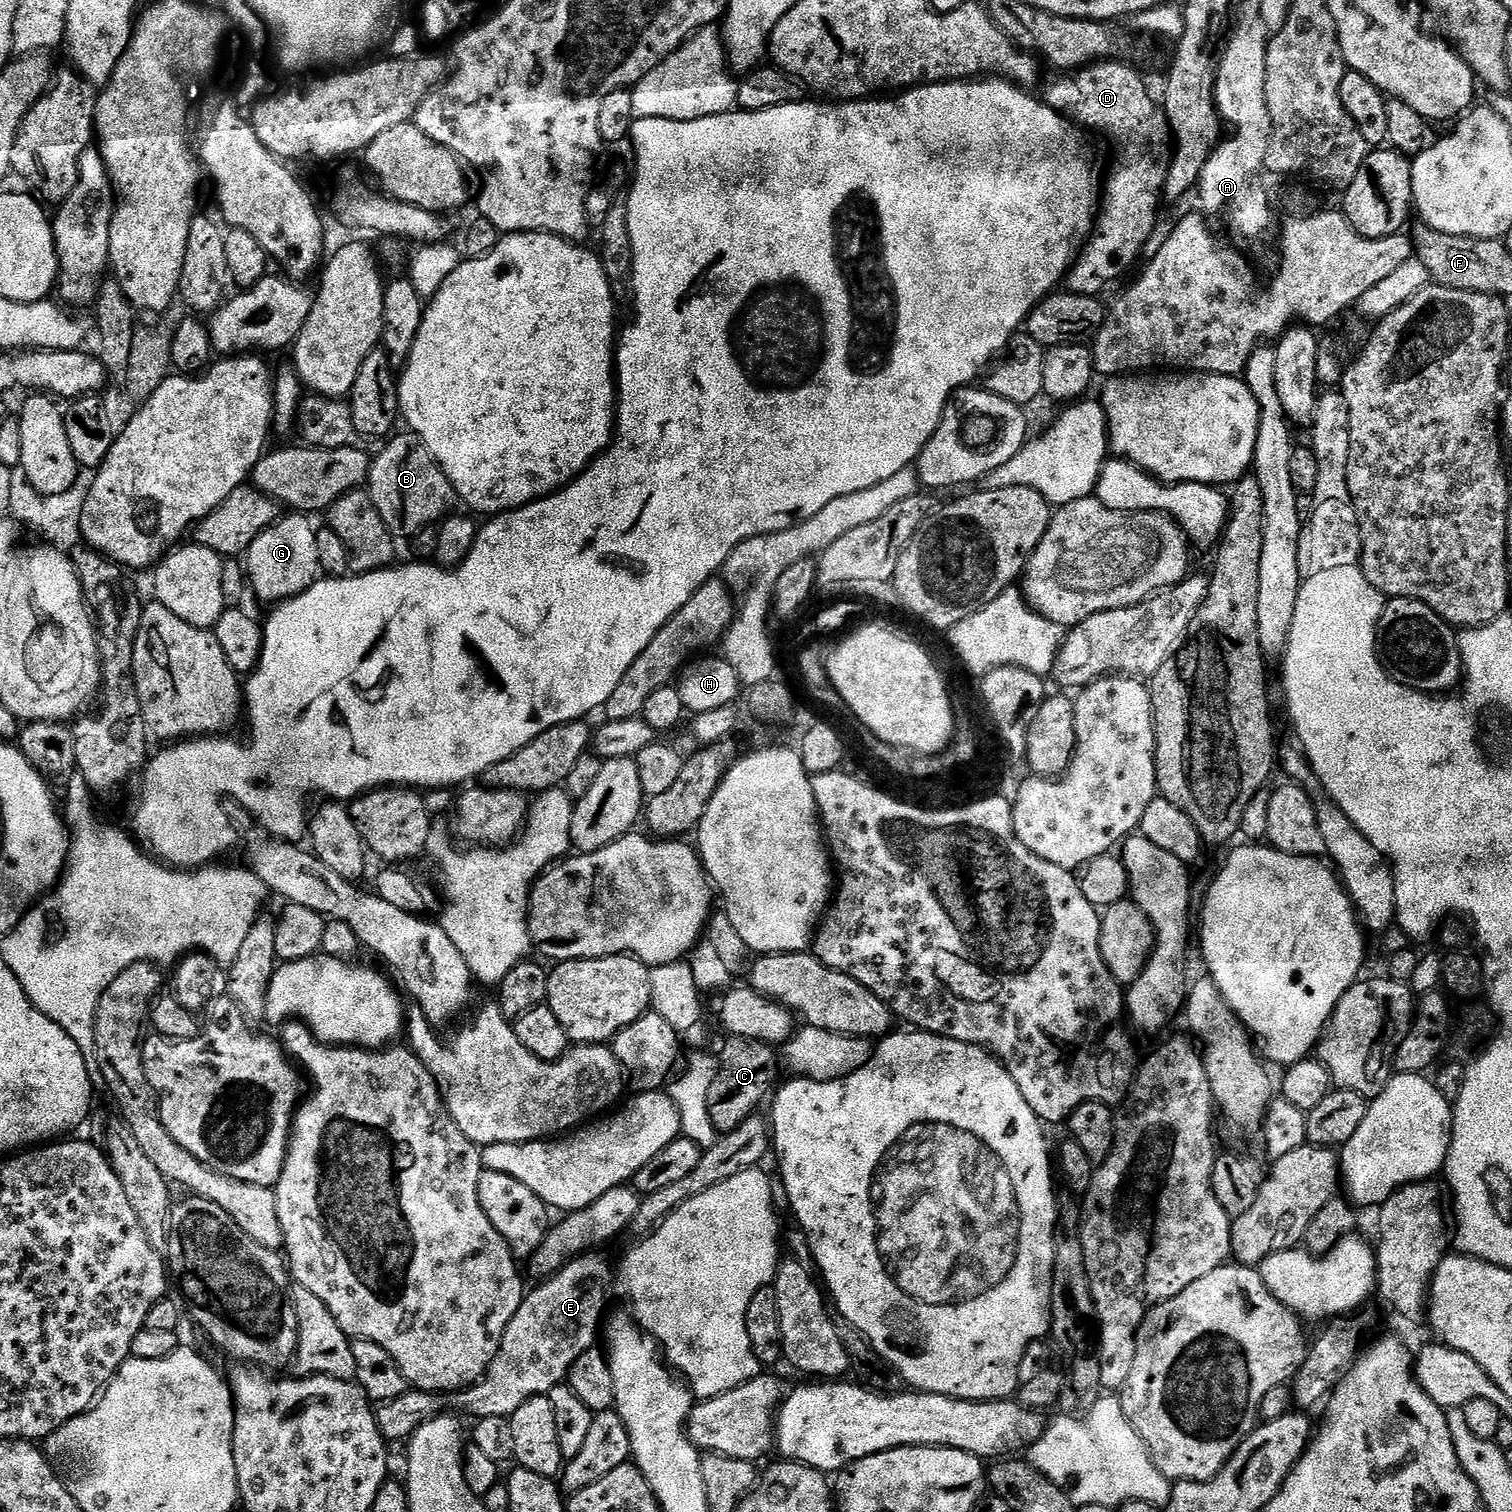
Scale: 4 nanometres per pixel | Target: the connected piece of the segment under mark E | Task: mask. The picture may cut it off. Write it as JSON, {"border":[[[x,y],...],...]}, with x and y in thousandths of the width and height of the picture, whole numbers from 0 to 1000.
{"border":[[[387,829],[376,834],[372,839],[362,845],[354,853],[350,854],[347,856],[345,864],[337,872],[337,877],[335,877],[335,882],[332,882],[332,890],[329,896],[327,896],[327,901],[324,901],[323,908],[316,915],[312,916],[309,919],[305,919],[301,922],[286,922],[284,921],[276,921],[271,919],[261,925],[258,927],[251,929],[248,932],[249,942],[251,944],[255,953],[259,952],[269,953],[278,943],[284,940],[288,937],[293,937],[294,935],[306,935],[306,934],[313,934],[315,939],[319,938],[338,938],[340,933],[345,930],[354,923],[362,923],[362,920],[366,917],[374,915],[376,911],[376,907],[378,905],[378,901],[388,893],[390,893],[396,886],[396,879],[398,876],[398,871],[400,870],[399,862],[402,857],[399,854],[402,852],[402,849],[405,849],[406,839],[402,837],[402,833],[396,829]]]}

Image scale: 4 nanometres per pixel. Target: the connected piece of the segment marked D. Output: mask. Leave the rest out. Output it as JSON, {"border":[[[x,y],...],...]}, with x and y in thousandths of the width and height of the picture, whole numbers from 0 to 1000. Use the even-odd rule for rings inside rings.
{"border":[[[743,39],[729,40],[700,52],[702,53],[691,57],[690,68],[715,85],[726,87],[738,95],[738,109],[733,120],[729,120],[729,132],[726,136],[728,153],[723,153],[719,157],[720,162],[718,159],[705,183],[706,192],[711,196],[727,196],[728,193],[731,192],[751,176],[751,171],[755,171],[759,158],[765,151],[765,137],[769,135],[776,93],[765,64],[765,66],[762,64],[753,46],[748,45]]]}

